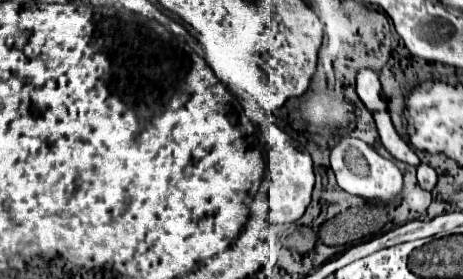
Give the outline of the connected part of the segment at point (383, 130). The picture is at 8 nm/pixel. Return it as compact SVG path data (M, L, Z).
M376 111L374 113L374 121L376 121L376 127L378 127L378 133L380 133L380 141L382 145L390 151L390 155L398 161L404 161L408 165L418 165L420 159L418 155L414 153L414 149L410 147L410 143L406 143L394 129L392 121L390 121L390 115L388 111Z

